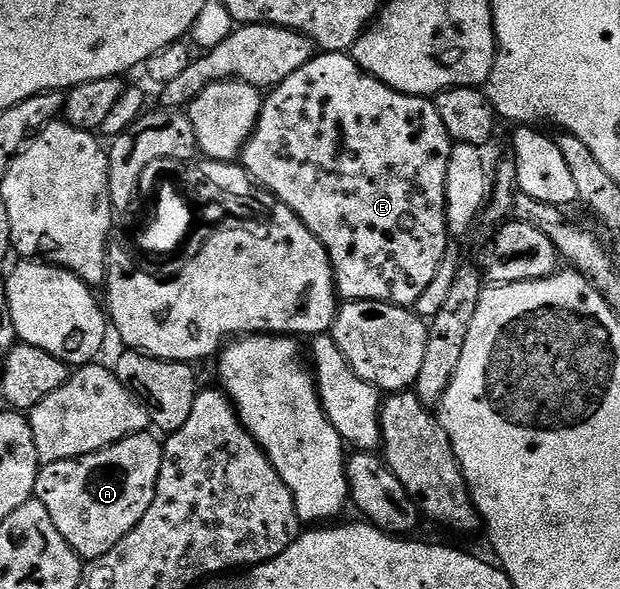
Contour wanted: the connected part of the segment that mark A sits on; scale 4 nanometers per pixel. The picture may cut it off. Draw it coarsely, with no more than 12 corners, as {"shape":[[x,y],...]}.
{"shape":[[163,443],[40,466],[34,498],[80,559],[153,505]]}

